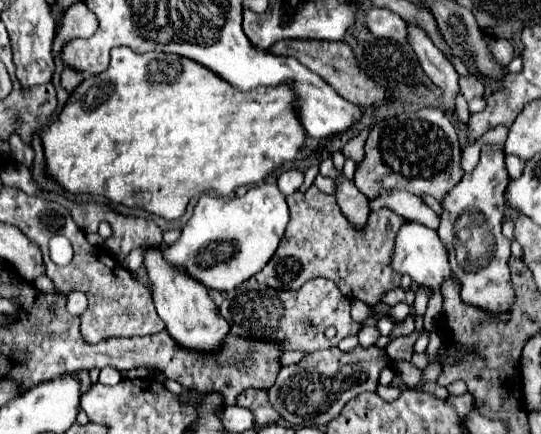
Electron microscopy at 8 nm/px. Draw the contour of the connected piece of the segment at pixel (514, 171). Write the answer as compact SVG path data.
M514 155L506 156L505 164L510 179L518 178L522 174L523 168L525 166L525 162L523 162L520 158Z

